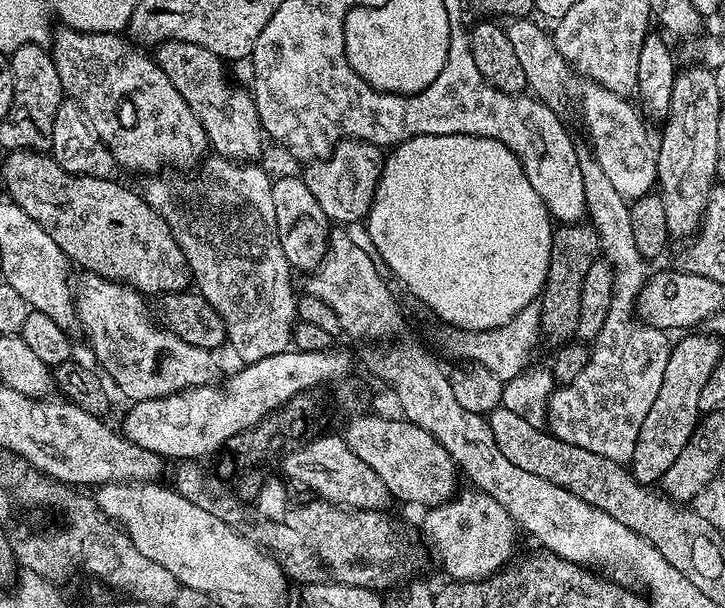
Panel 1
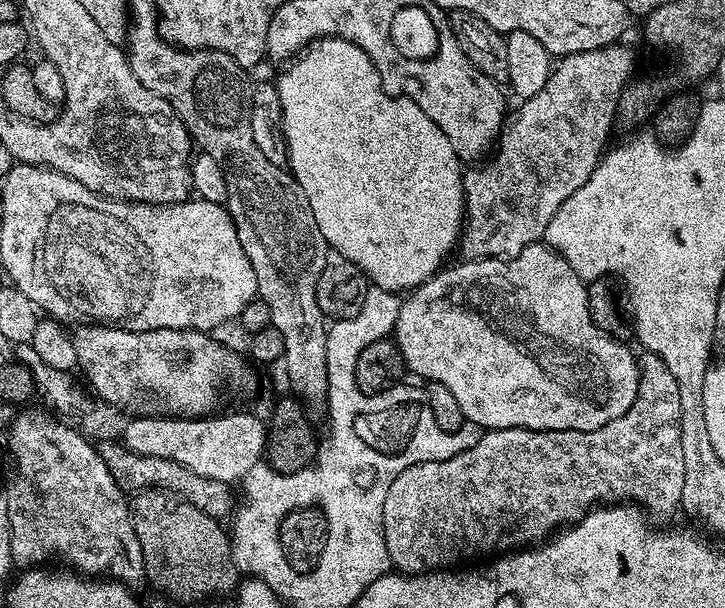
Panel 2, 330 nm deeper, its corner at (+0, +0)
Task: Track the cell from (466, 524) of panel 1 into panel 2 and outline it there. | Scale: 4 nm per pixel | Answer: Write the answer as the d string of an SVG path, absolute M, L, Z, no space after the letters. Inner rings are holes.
M645 351L639 357L640 381L634 402L620 418L606 422L604 426L589 432L578 430L554 430L553 432L535 432L529 428L493 428L485 431L478 442L474 442L466 450L454 454L445 460L422 462L402 470L394 482L390 482L390 490L384 499L384 537L388 553L392 559L392 568L400 574L427 574L433 570L444 570L456 566L459 560L472 562L475 556L508 554L513 550L523 550L545 538L551 537L557 530L581 520L593 508L605 502L631 502L639 506L653 521L668 522L675 512L681 511L682 482L686 478L686 466L682 466L682 426L680 425L680 407L678 406L678 382L674 382L674 374L666 370L666 362L654 353Z

